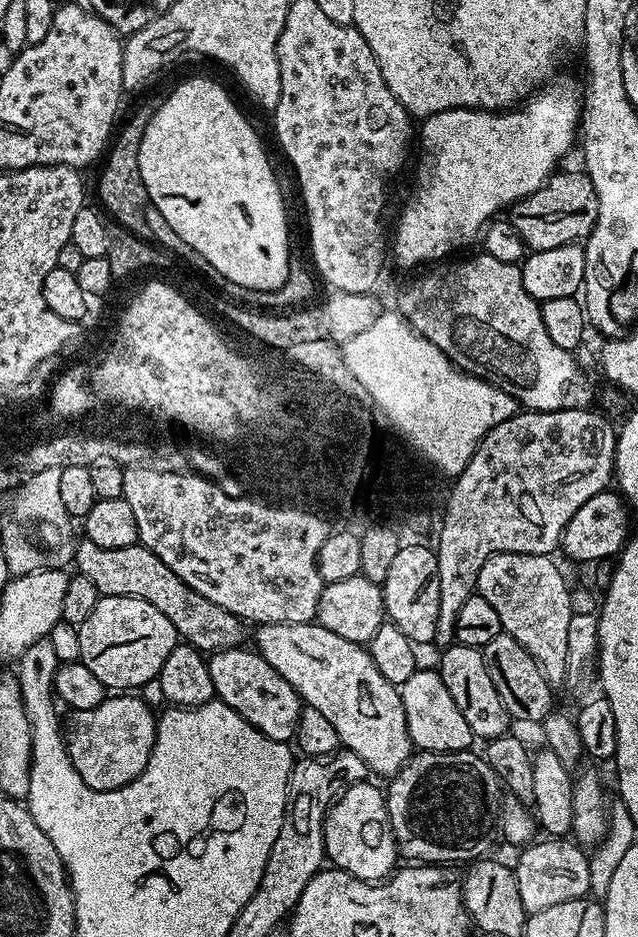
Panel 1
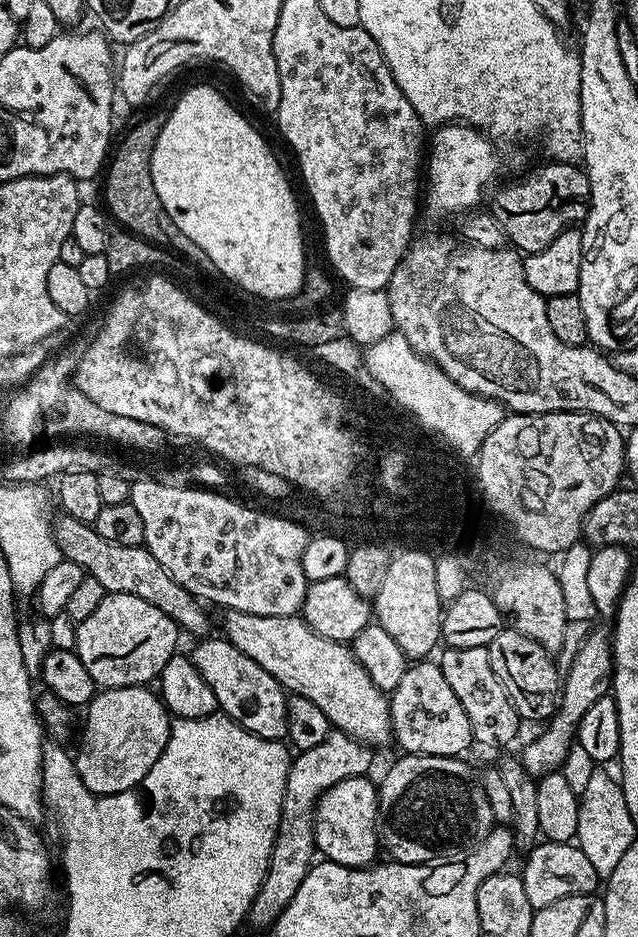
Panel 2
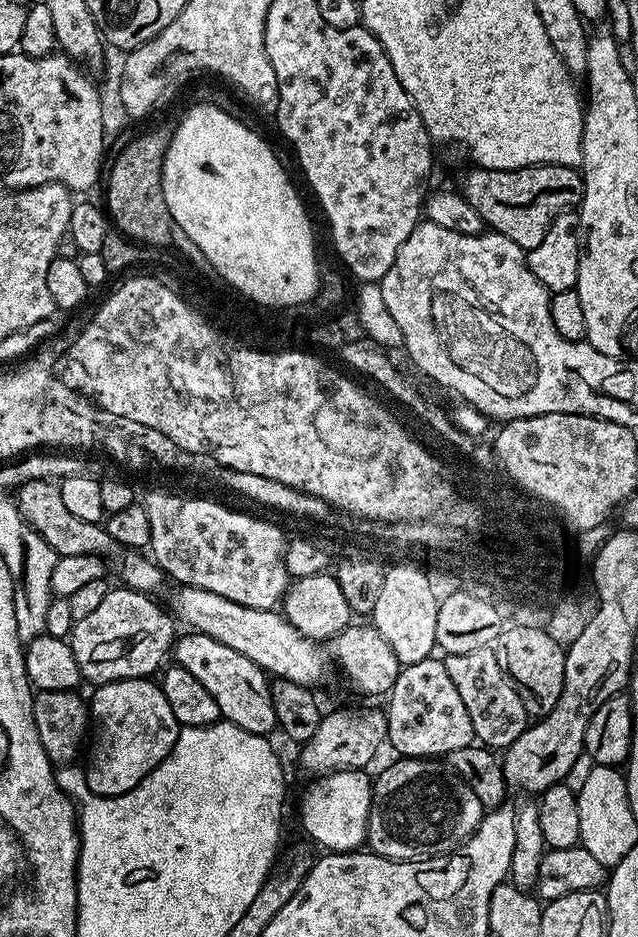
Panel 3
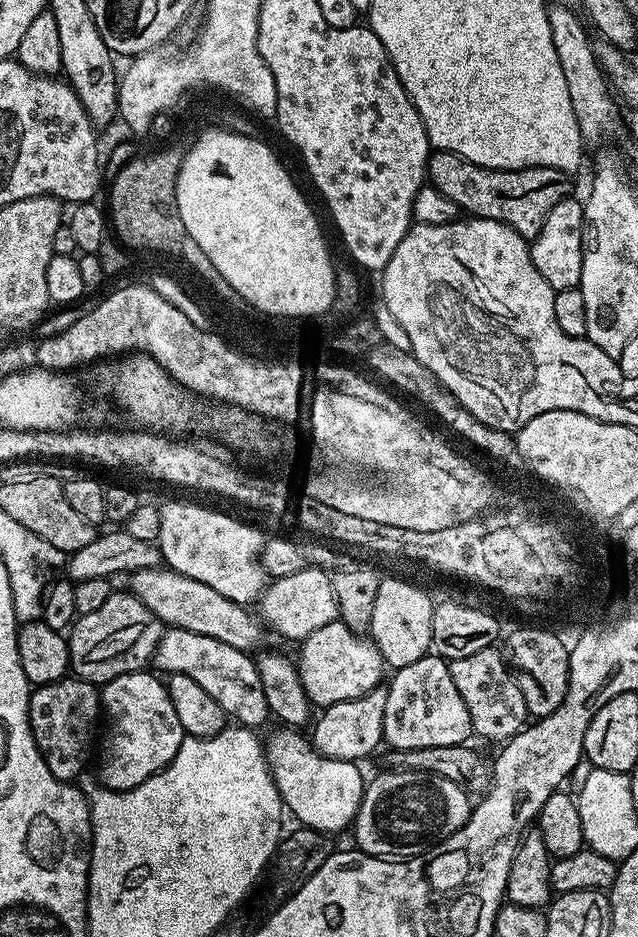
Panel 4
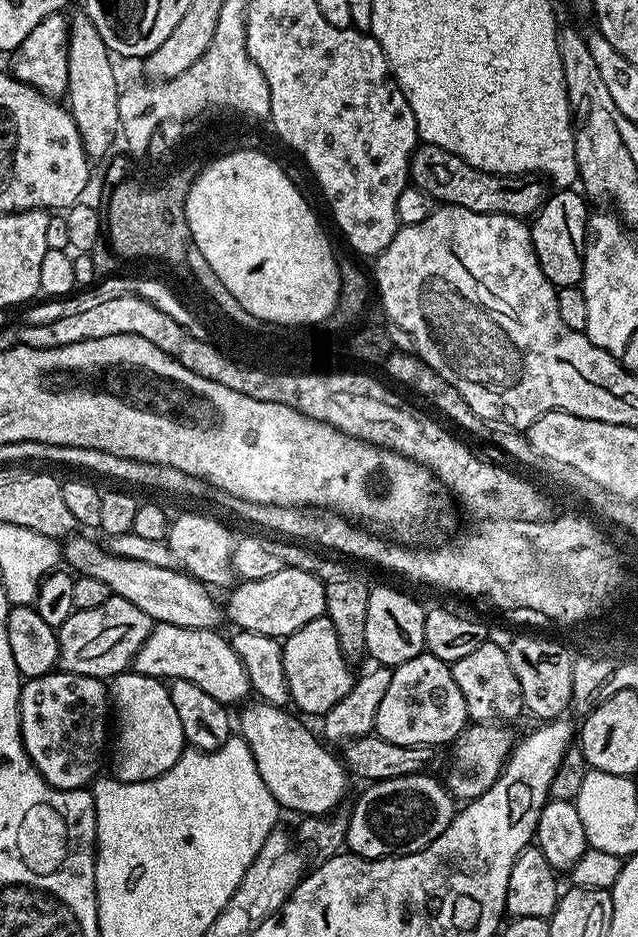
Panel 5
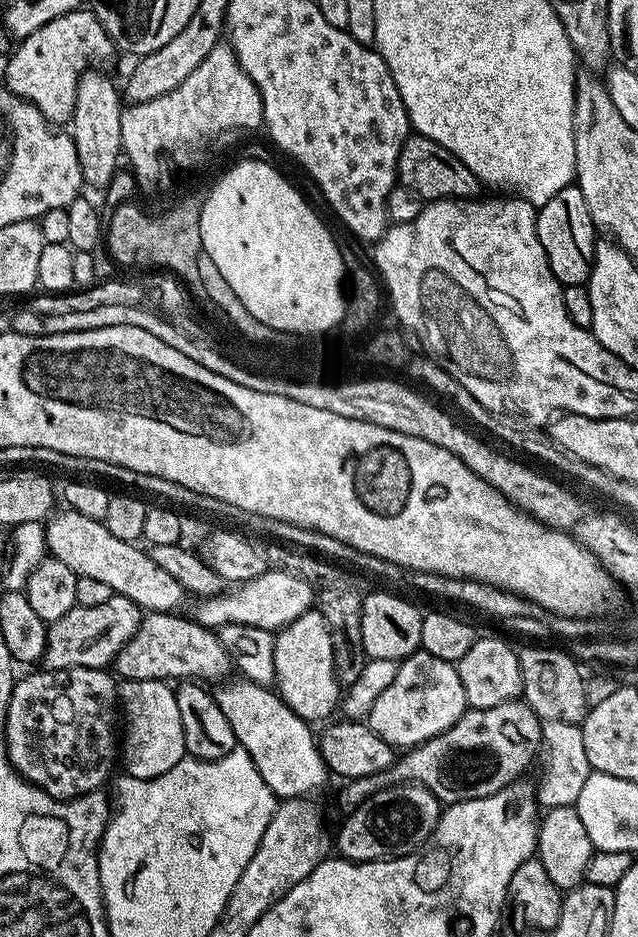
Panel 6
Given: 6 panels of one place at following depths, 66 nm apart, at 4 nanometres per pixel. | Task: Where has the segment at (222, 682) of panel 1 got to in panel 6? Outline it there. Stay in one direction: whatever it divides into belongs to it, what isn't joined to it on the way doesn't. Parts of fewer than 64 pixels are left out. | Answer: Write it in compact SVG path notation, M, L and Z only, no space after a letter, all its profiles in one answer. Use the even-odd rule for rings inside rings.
M150 612L141 619L138 630L122 650L118 650L114 661L114 672L120 680L163 680L171 681L171 676L178 678L191 678L196 682L216 680L220 682L229 675L230 661L226 650L222 646L219 635L211 628L204 628L187 615L180 616L176 612Z

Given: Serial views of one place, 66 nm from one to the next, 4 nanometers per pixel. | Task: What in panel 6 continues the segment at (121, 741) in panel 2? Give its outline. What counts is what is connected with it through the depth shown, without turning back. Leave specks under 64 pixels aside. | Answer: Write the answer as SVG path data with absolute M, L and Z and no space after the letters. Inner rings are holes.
M120 680L118 708L122 713L122 764L124 760L123 771L127 775L139 780L158 778L185 759L182 717L178 712L178 698L171 683L163 680Z

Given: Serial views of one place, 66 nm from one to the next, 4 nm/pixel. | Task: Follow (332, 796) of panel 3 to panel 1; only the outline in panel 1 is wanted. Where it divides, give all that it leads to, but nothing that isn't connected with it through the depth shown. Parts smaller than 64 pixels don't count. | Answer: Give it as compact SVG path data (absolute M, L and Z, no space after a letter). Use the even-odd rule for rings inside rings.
M365 782L341 794L324 819L324 851L335 867L363 880L379 882L392 875L398 849L388 821L388 802L381 789L379 792L372 782Z

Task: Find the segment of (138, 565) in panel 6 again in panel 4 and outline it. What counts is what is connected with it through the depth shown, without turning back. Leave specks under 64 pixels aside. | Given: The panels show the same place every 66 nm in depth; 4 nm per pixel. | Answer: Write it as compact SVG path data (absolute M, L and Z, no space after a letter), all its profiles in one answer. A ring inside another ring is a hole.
M164 566L133 572L130 580L132 580L132 585L130 585L132 595L137 596L159 618L161 624L168 628L181 628L190 630L194 634L206 634L206 638L218 638L218 642L226 642L226 646L234 646L247 653L251 653L252 648L259 649L261 647L259 644L264 632L266 633L265 625L253 613L252 617L248 613L251 611L245 605L230 602L230 598L222 598L222 594L218 594L218 590L213 590L202 582L194 582L194 578L186 578Z

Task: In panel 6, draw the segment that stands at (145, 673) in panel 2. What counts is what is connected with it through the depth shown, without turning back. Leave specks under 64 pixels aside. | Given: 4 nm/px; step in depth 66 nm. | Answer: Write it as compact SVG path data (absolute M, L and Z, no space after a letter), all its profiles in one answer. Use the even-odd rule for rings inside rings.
M113 595L102 606L71 608L62 618L47 625L48 637L44 651L43 667L49 672L67 668L107 669L115 661L118 650L134 638L142 619L142 609L130 598Z

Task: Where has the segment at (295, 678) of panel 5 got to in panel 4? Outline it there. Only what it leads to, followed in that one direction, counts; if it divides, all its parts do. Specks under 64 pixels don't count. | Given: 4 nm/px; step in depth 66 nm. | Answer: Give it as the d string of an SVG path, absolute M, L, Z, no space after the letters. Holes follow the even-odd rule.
M339 618L314 630L314 634L299 641L298 648L302 686L306 690L306 698L317 709L323 710L331 704L346 702L350 698L362 698L362 694L381 687L385 679L386 665L375 644L371 639L350 629ZM320 688L324 691L324 696L319 696Z

